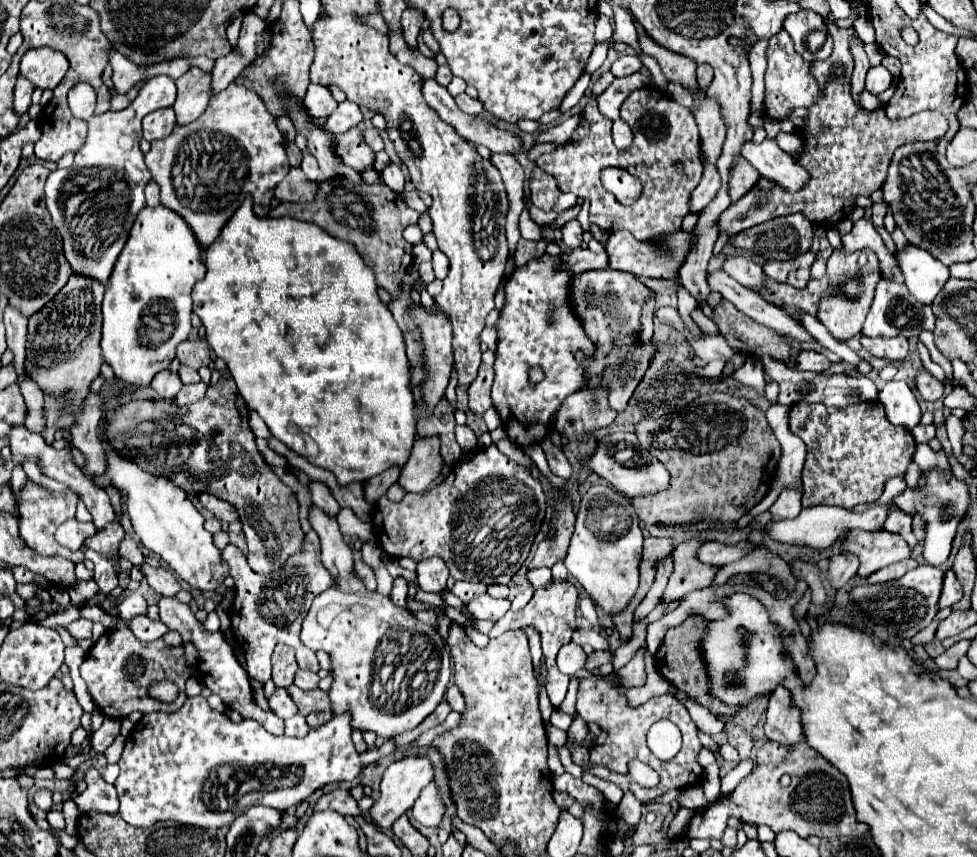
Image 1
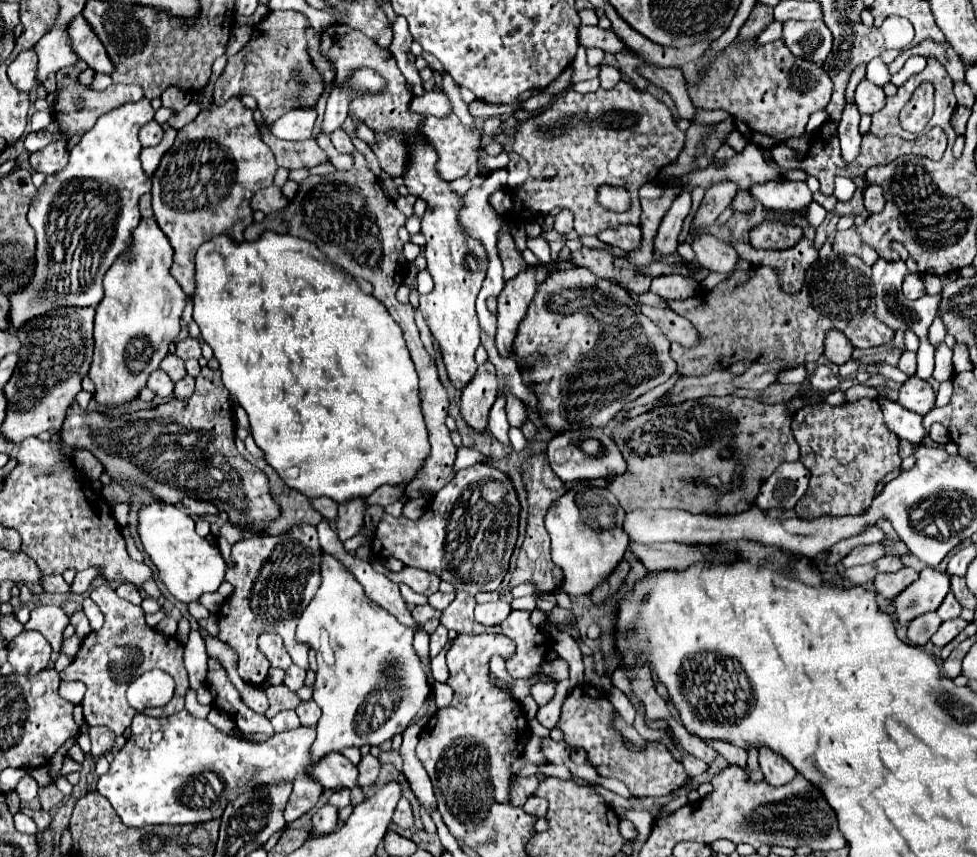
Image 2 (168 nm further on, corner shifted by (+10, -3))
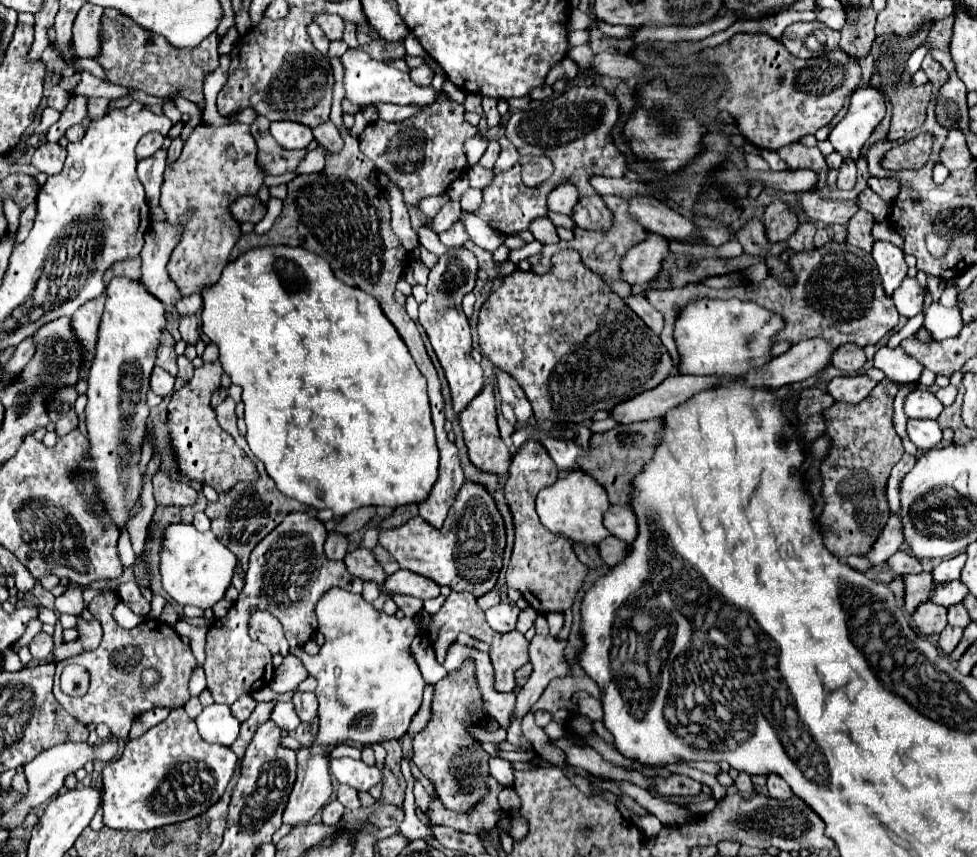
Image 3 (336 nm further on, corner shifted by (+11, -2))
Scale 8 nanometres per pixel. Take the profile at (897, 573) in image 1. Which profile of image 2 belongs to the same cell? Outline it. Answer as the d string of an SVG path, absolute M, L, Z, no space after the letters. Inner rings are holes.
M903 567L897 573L879 573L875 577L875 591L883 599L893 599L895 593L901 593L905 585L909 585L909 581L915 579L917 579L917 571L913 571L911 567Z

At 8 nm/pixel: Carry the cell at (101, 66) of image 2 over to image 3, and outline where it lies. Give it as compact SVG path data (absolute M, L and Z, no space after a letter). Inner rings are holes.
M86 2L74 22L74 48L80 58L96 58L100 52L100 18L104 8Z

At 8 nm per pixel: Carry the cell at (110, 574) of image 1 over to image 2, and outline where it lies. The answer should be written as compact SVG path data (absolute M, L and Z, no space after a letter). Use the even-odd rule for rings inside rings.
M101 585L91 591L95 605L101 609L105 615L105 625L99 631L89 633L81 649L77 651L75 659L71 665L61 671L63 681L83 681L87 685L87 693L81 701L83 707L83 717L87 725L105 725L109 727L115 735L121 735L125 727L131 725L131 719L135 715L135 709L129 707L125 699L125 691L133 679L143 675L145 671L151 669L161 669L173 675L177 687L173 701L169 701L165 707L159 709L145 709L145 715L151 717L171 717L177 711L183 709L183 697L189 687L187 671L183 667L183 645L175 637L165 637L159 633L153 633L153 629L145 623L145 613L139 605L133 605L127 599L117 597L117 593L109 585ZM99 595L109 595L109 597L99 597Z

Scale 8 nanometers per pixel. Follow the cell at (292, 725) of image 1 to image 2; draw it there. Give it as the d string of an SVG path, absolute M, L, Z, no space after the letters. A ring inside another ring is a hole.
M281 711L281 713L277 713L277 715L271 719L271 723L273 723L275 733L289 731L289 729L297 729L297 727L301 725L295 711Z

